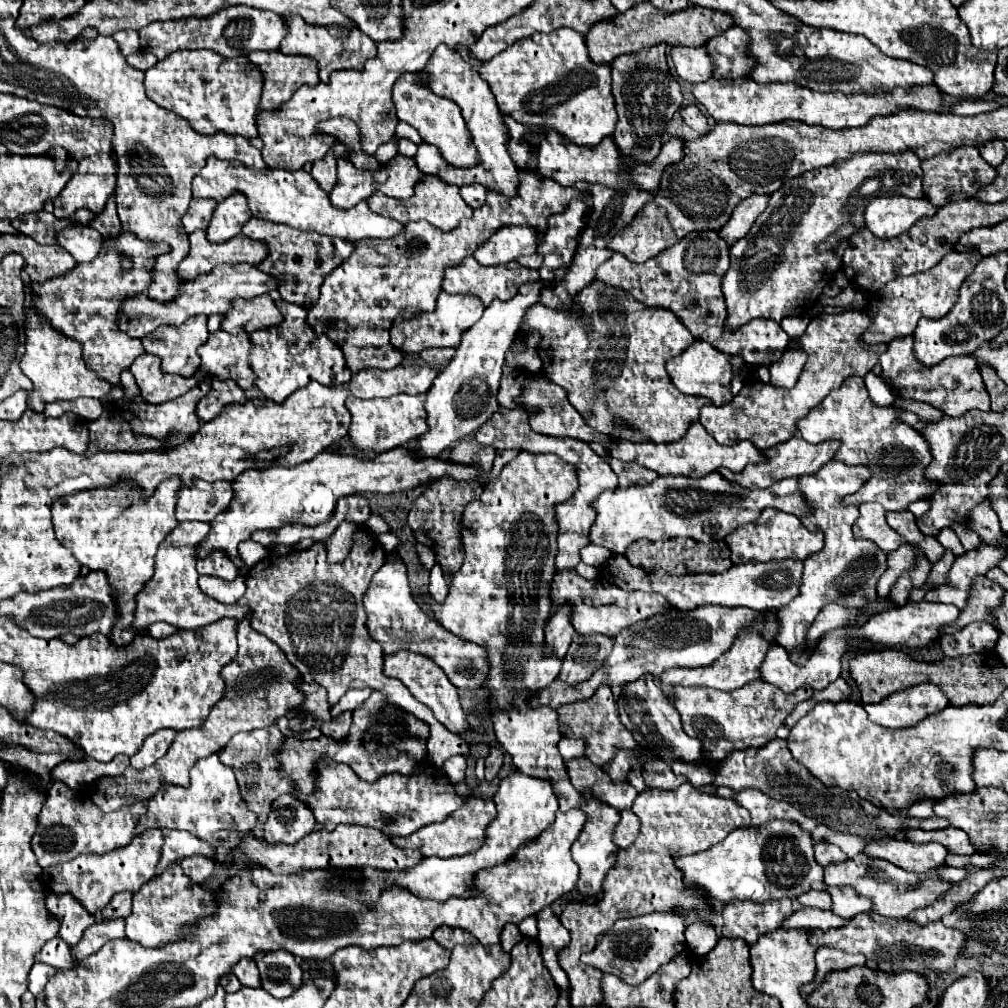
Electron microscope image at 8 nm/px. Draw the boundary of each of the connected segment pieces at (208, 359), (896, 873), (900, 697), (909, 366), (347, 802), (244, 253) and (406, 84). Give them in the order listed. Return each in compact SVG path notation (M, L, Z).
M216 331L202 347L198 347L198 355L202 359L200 369L222 381L234 379L244 391L248 391L254 385L254 373L248 365L248 351L250 335L246 331L238 335Z
M866 853L856 855L854 859L846 859L842 863L832 863L830 867L824 867L824 883L830 887L852 887L860 895L868 897L872 901L872 911L890 919L906 919L912 911L928 907L930 903L936 903L954 883L940 877L938 869L932 869L922 875L914 875L912 871L902 871L902 867L896 867L890 861L884 859L868 859Z
M932 683L896 691L894 695L888 695L880 703L864 705L870 721L886 729L914 727L922 719L942 711L944 707L948 707L948 699Z
M908 335L906 339L894 339L894 343L888 345L888 351L880 355L880 367L882 375L892 379L896 397L930 403L950 417L960 417L970 409L990 409L990 395L984 387L978 359L974 359L974 355L950 357L936 363L936 367L922 367L922 363L914 359L914 335Z
M332 759L318 761L318 767L314 767L314 785L316 791L306 797L306 803L324 829L334 831L340 823L354 823L374 827L388 837L404 837L424 825L444 821L470 799L468 795L454 793L454 783L442 771L422 771L418 775L386 773L374 783L368 783L348 765L334 763Z
M204 231L190 233L190 253L178 265L178 277L182 281L208 275L216 265L222 263L252 263L258 265L266 259L266 245L244 235L236 235L226 243L210 243Z
M406 73L406 75L400 75L400 79L396 81L396 85L392 89L392 101L396 105L398 119L410 123L426 143L436 145L448 163L452 163L456 167L476 165L478 153L474 147L470 147L470 133L460 115L460 109L450 99L434 95L430 91L430 87L422 87L416 81L418 81L418 73Z

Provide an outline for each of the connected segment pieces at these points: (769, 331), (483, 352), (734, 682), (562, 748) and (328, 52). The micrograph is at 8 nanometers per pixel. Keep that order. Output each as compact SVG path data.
M694 231L674 247L658 253L646 263L630 263L624 255L614 253L596 271L596 279L610 287L622 287L634 299L650 307L672 309L696 339L708 341L728 355L740 355L748 365L772 365L786 351L790 337L774 321L752 319L730 331L726 327L726 299L722 299L722 275L730 269L730 245L716 231Z
M522 285L518 293L508 299L500 301L494 299L474 327L462 335L462 343L456 349L454 359L446 365L446 369L434 379L432 387L428 389L426 411L428 411L428 431L418 439L418 455L436 457L440 451L452 447L462 437L476 431L482 423L486 423L494 411L498 411L498 387L502 377L504 355L512 345L520 321L528 307L532 307L540 297L540 291L534 291L532 285Z
M742 631L734 645L730 647L730 651L726 655L722 655L720 659L716 659L712 665L706 665L706 667L696 667L696 669L670 669L670 671L664 671L660 677L658 677L658 685L662 687L664 695L670 699L670 703L674 701L674 693L672 689L676 685L682 685L682 687L710 687L710 689L720 689L720 691L734 691L734 689L740 689L744 687L746 683L758 679L758 669L760 669L760 663L768 651L768 643L762 639L762 635L758 635L756 631Z
M562 737L558 743L558 751L562 755L564 761L576 759L576 757L584 757L586 755L586 739L570 739L570 737Z
M284 15L288 23L288 35L280 43L280 51L286 55L306 55L318 61L320 69L320 81L328 81L330 71L338 69L362 69L366 59L372 59L376 55L376 43L364 35L358 29L344 29L344 27L316 27L306 23L300 15Z

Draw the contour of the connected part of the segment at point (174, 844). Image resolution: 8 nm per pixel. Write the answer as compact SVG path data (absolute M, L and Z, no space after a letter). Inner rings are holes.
M162 829L164 835L164 845L162 845L162 859L158 865L158 873L164 871L164 867L172 861L180 861L184 857L192 855L204 855L204 857L214 857L214 847L220 847L222 843L202 843L196 835L190 835L188 831L170 831Z

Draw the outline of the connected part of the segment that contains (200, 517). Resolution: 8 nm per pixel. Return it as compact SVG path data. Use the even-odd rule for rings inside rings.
M194 479L190 487L178 491L176 519L178 521L204 521L210 523L218 513L222 513L232 499L232 485L226 481L206 483Z

